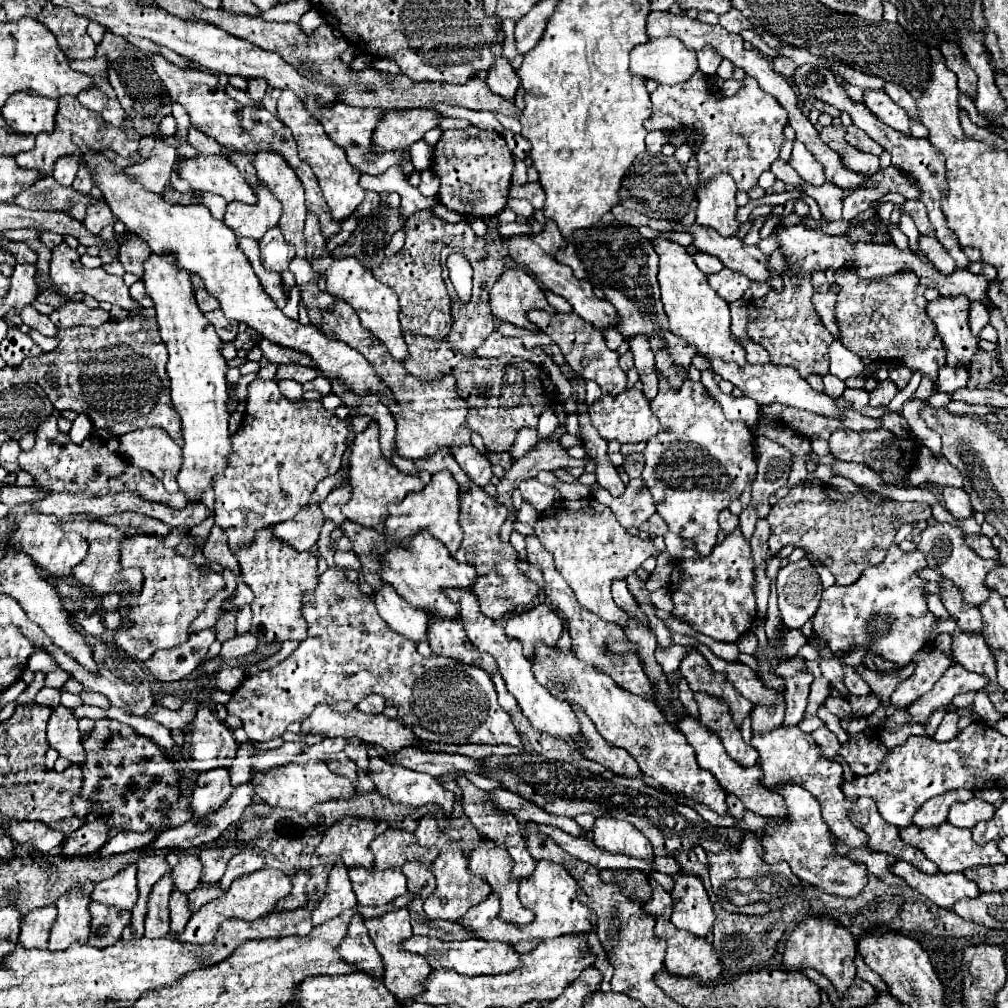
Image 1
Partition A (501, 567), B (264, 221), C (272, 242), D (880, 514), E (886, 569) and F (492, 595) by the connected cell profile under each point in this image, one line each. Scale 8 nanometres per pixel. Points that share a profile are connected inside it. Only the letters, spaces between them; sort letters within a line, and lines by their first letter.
A F
B
C
D
E

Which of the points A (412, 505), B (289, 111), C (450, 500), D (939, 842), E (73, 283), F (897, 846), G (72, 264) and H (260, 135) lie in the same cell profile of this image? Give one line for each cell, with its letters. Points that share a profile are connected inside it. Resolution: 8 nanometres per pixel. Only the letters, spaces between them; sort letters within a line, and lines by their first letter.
A C
B
D
E G
F
H

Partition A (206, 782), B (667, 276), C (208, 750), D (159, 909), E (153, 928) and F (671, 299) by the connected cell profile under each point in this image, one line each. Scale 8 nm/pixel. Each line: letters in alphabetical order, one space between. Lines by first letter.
A
B F
C
D E

